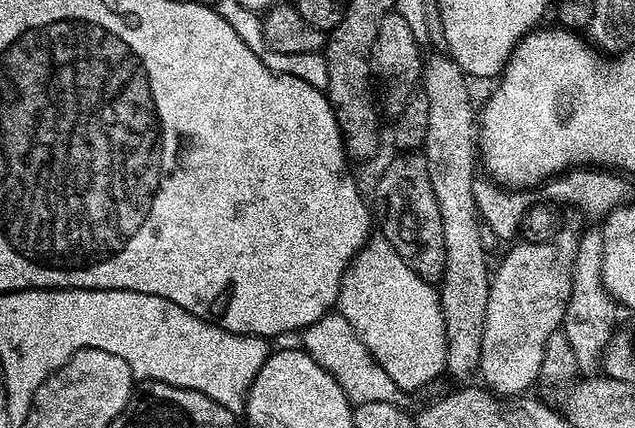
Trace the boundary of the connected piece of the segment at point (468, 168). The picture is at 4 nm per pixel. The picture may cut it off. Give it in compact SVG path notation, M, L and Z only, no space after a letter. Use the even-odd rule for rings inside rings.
M436 54L433 55L432 61L428 60L423 65L422 75L422 95L428 100L430 106L430 130L426 134L426 142L422 149L422 155L426 158L426 170L430 174L430 186L434 186L434 198L438 198L438 211L442 213L442 238L446 238L446 270L444 271L444 279L439 285L438 291L440 293L440 305L442 306L442 314L446 322L446 372L450 377L453 376L458 382L468 382L471 376L477 375L480 366L480 351L482 350L482 330L486 330L486 302L490 298L490 264L488 268L488 260L484 257L484 236L482 231L482 221L480 212L476 209L474 202L474 182L478 179L478 112L474 107L473 100L467 92L468 77L464 75L461 68L455 64L447 55Z

